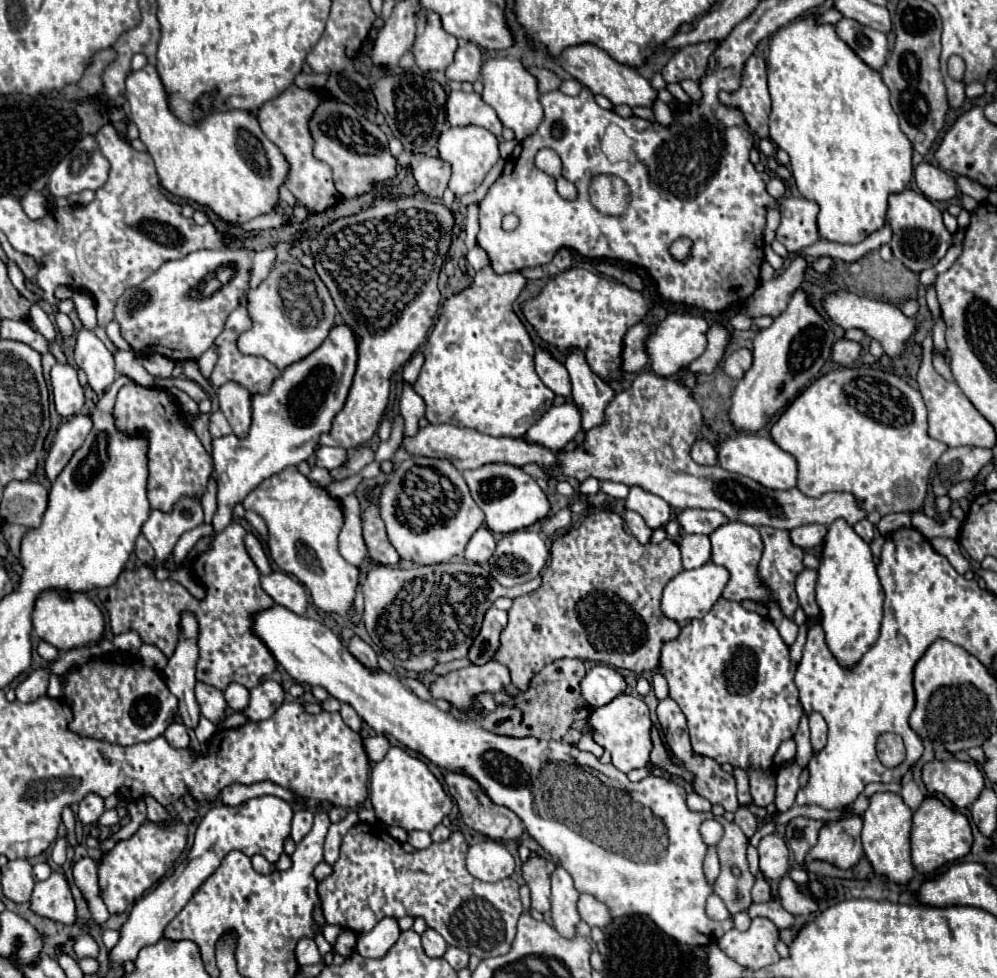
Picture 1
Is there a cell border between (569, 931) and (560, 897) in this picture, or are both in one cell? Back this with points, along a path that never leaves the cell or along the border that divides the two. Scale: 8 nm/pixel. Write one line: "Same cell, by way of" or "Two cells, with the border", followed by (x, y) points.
Same cell, by way of (562, 924)

